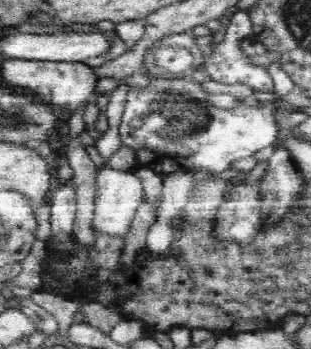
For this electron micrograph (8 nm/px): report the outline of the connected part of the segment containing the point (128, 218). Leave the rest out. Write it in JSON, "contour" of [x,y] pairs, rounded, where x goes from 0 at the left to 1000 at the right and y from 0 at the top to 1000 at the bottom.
{"contour":[[[325,484],[309,504],[305,536],[296,622],[296,648],[305,662],[344,665],[354,673],[408,673],[434,607],[447,599],[453,576],[463,576],[463,553],[447,513],[408,490]]]}

